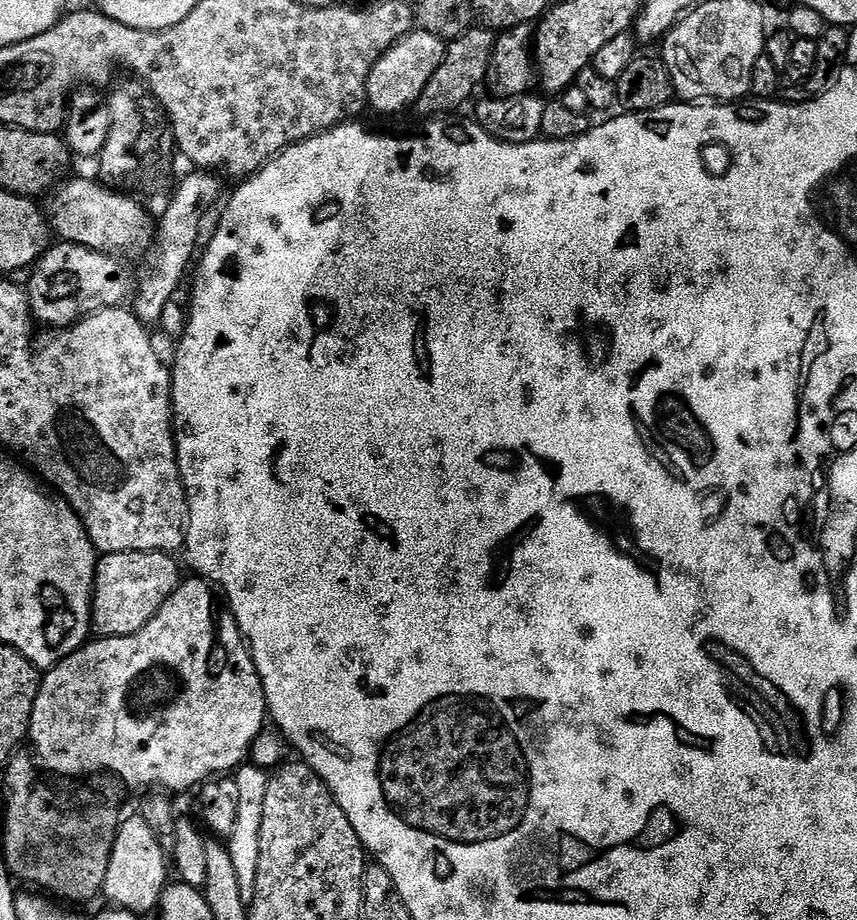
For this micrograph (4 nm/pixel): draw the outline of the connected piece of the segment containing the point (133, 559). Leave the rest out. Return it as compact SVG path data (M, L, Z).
M105 552L96 561L96 577L94 578L94 586L92 587L92 627L91 631L97 637L106 636L129 636L138 630L142 630L142 626L146 626L146 622L150 622L150 618L154 616L164 604L164 600L170 596L180 585L182 573L176 565L177 557L167 552Z

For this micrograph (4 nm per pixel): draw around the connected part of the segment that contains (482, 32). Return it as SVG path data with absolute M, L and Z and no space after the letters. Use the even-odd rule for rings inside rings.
M472 26L458 39L451 41L438 70L434 70L430 82L426 82L426 90L422 90L422 94L416 100L414 112L417 112L420 118L432 118L437 114L455 113L455 108L462 107L468 99L471 101L477 95L476 87L479 84L483 85L487 79L492 49L495 46L496 36L484 26Z

